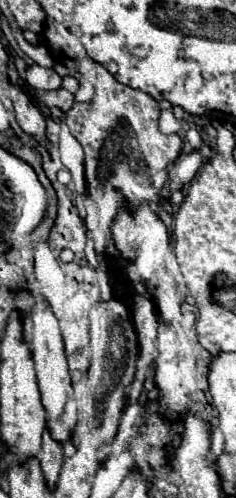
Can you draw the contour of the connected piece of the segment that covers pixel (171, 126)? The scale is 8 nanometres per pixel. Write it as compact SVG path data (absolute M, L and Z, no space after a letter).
M163 110L161 112L161 130L165 132L165 134L173 134L173 132L179 132L181 130L181 126L183 126L183 122L173 114L173 110Z

